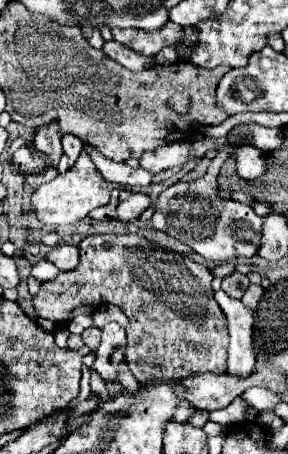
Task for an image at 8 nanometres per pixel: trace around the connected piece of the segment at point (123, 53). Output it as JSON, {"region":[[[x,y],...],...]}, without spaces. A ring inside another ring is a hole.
{"region":[[[117,41],[105,43],[105,45],[103,45],[103,53],[105,53],[107,57],[111,57],[113,61],[121,63],[123,67],[127,67],[129,71],[143,71],[143,69],[155,65],[155,59],[143,57],[143,55],[139,55],[139,53],[127,49],[127,47],[123,47],[123,45],[117,43]]]}

